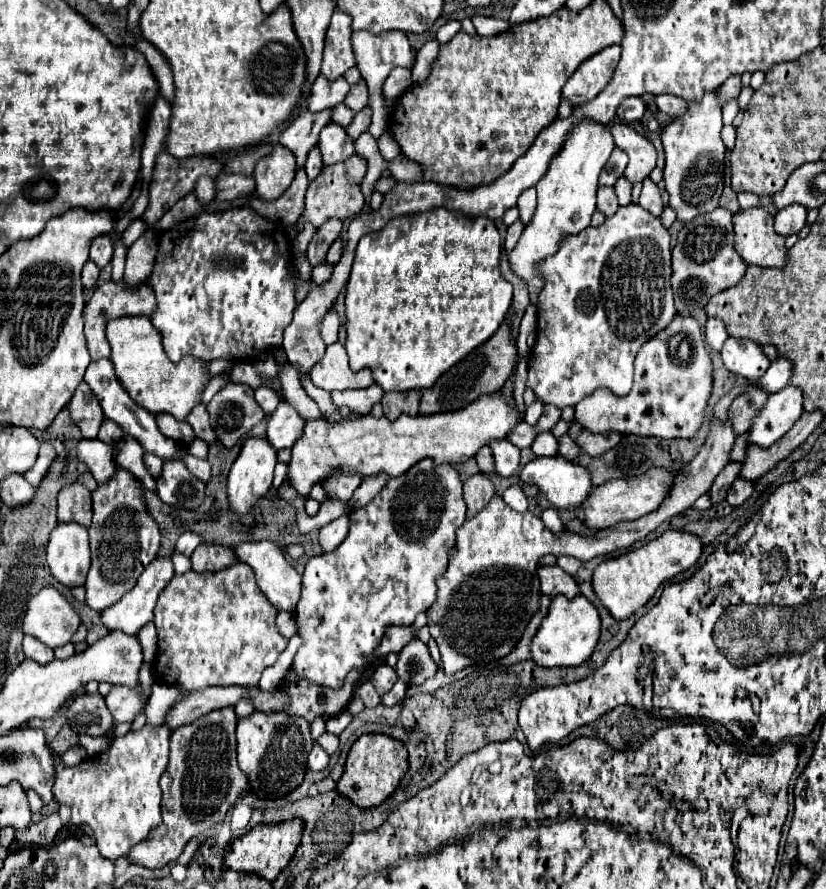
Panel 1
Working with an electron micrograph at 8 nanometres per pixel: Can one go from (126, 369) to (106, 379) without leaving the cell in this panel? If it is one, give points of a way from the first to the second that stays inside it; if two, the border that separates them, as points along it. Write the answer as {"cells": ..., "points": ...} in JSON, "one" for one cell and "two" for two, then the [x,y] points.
{"cells":"two","points":[[110,359],[117,374],[118,382],[121,382],[122,388],[129,393],[130,398],[139,407],[143,407],[150,414],[155,414]]}

